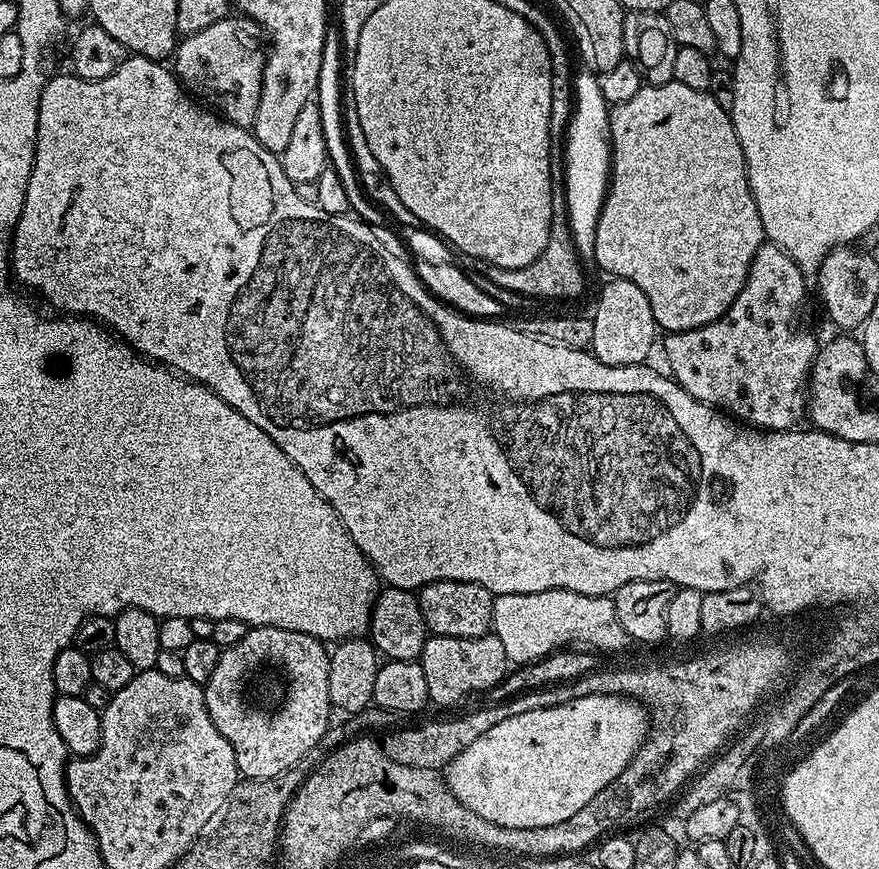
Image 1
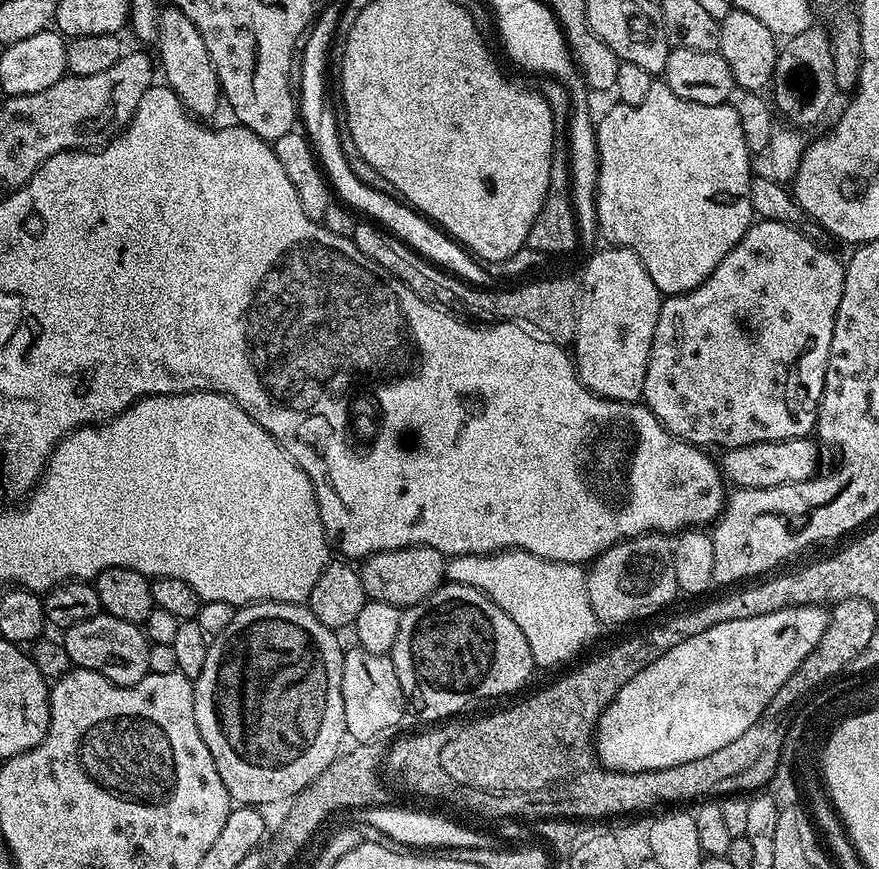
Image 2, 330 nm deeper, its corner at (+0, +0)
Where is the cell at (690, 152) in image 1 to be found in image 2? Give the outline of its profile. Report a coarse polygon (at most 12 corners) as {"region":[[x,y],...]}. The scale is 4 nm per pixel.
{"region":[[653,82],[595,125],[596,222],[665,297],[754,223],[726,102]]}

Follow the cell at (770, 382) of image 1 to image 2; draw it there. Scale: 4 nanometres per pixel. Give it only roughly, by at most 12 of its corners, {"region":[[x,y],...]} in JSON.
{"region":[[753,223],[667,297],[643,403],[720,450],[816,426],[845,265]]}

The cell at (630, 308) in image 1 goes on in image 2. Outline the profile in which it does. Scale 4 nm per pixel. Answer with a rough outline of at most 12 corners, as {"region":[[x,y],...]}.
{"region":[[631,248],[584,264],[574,363],[639,401],[662,294]]}

